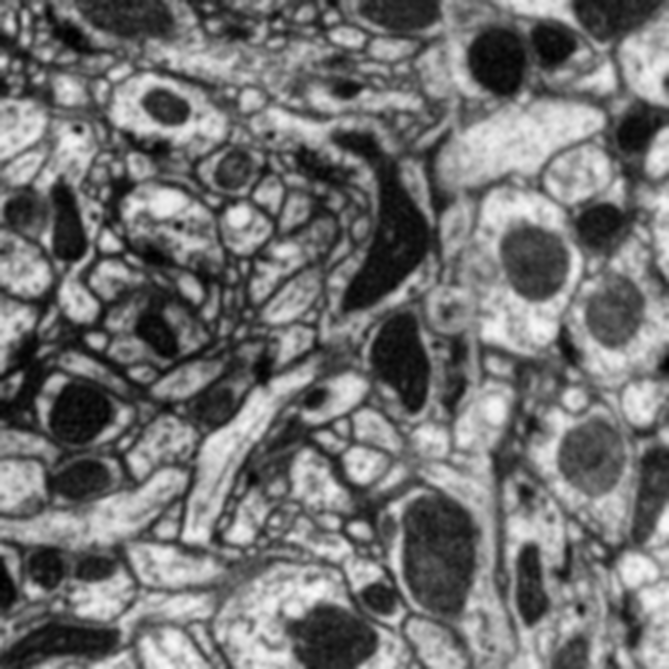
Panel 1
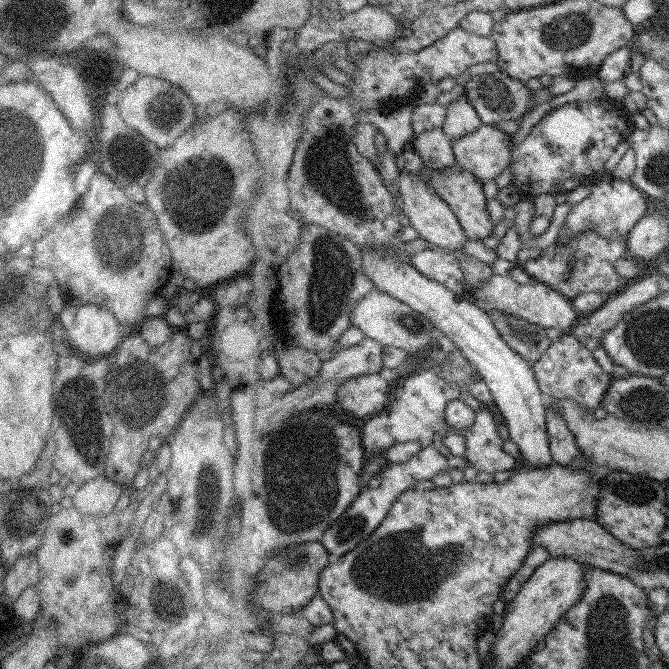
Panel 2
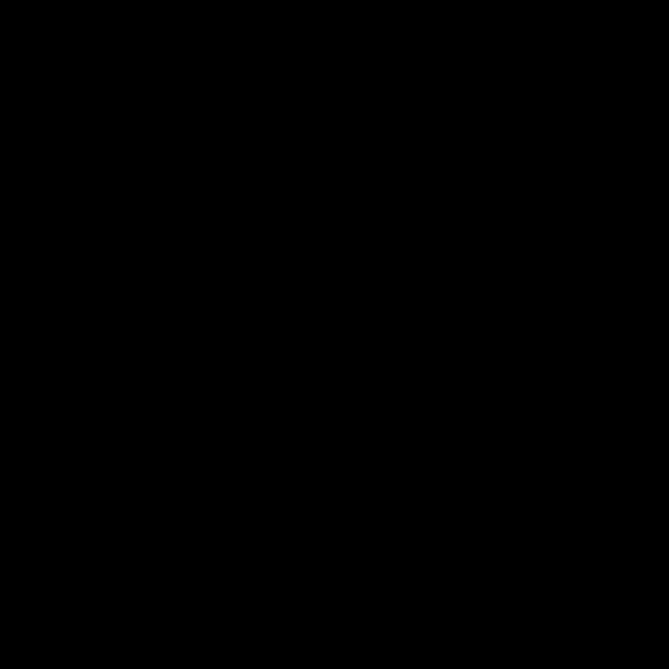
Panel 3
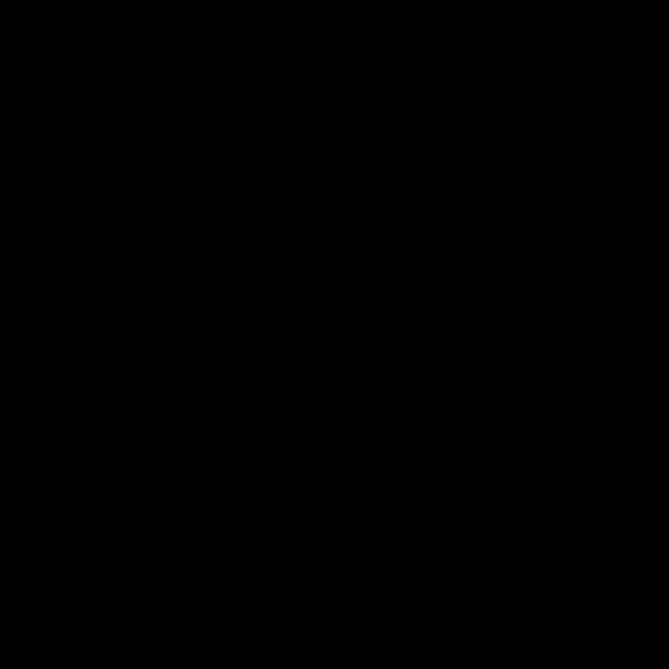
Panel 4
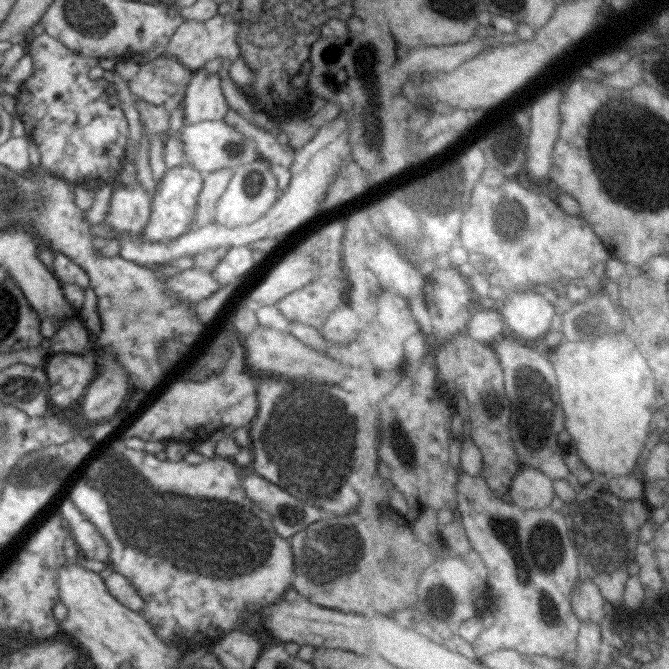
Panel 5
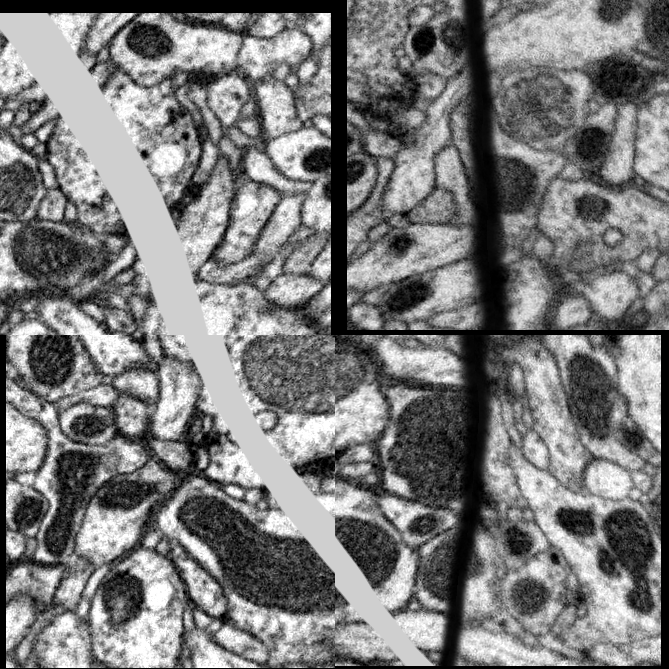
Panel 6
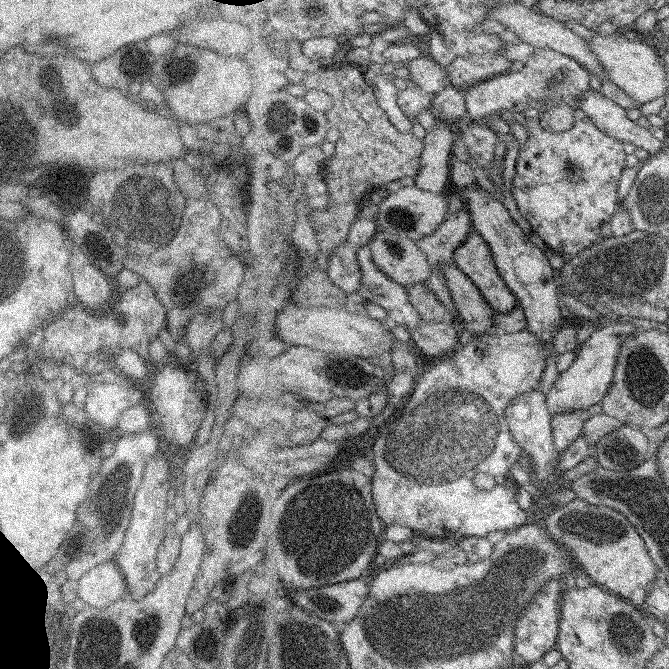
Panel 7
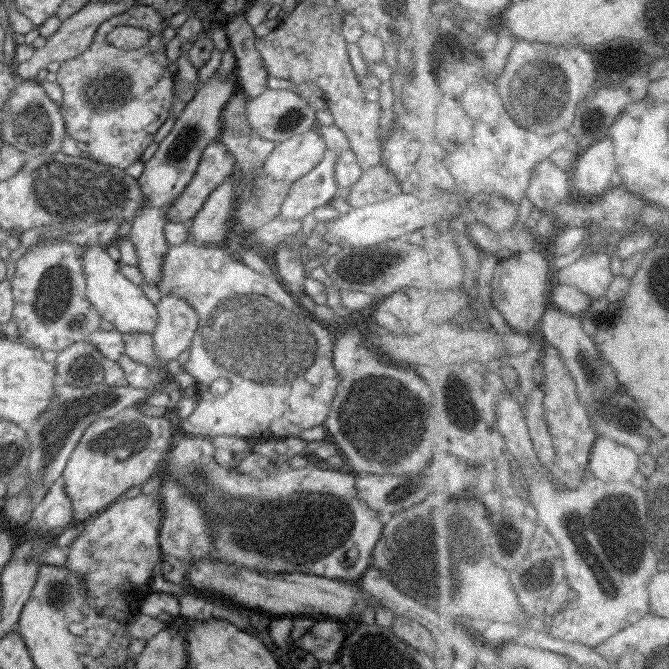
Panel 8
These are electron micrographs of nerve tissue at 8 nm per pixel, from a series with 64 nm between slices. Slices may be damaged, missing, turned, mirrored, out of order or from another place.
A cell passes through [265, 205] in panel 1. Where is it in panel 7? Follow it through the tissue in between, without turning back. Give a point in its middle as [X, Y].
[433, 175]

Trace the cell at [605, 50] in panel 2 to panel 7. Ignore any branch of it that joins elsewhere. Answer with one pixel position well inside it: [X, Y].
[553, 82]

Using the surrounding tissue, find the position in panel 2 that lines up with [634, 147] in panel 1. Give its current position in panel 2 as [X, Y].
[96, 81]

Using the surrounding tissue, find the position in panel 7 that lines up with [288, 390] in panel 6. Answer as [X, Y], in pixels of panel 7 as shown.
[460, 458]

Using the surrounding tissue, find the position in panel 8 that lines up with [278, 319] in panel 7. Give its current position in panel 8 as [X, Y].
[413, 213]

